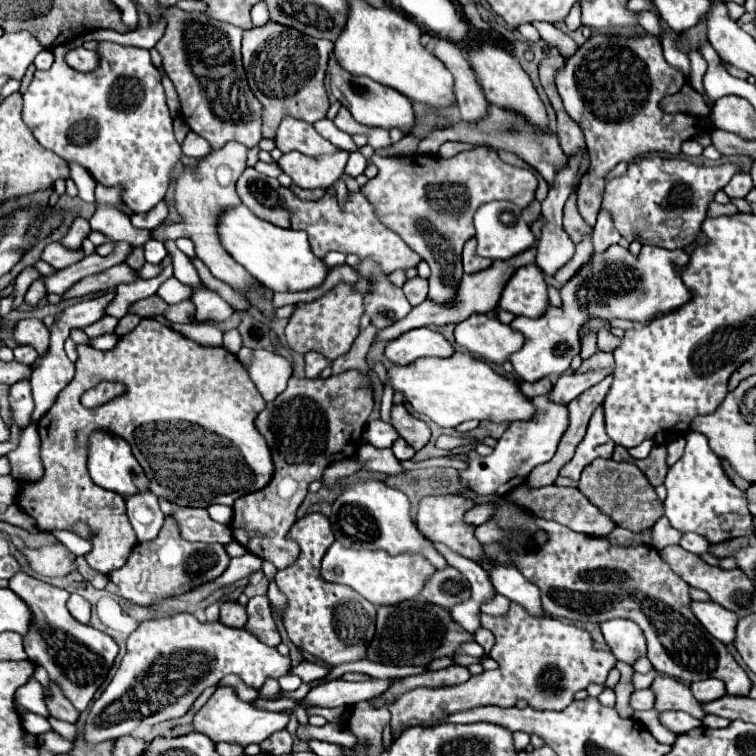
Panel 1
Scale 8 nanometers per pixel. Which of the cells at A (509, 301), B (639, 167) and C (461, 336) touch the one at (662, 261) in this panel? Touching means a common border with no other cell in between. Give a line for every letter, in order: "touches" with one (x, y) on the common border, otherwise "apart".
A: touches (533, 317)
B: touches (662, 247)
C: touches (522, 340)

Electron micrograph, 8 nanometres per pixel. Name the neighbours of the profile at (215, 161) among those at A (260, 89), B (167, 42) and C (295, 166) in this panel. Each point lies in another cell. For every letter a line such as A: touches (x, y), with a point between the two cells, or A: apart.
A: apart
B: touches (232, 141)
C: apart

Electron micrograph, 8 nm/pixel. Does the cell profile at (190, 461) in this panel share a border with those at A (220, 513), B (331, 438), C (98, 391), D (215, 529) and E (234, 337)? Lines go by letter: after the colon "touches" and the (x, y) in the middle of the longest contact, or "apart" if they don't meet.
A: touches (220, 504)
B: touches (270, 454)
C: touches (105, 402)
D: touches (192, 507)
E: touches (229, 350)

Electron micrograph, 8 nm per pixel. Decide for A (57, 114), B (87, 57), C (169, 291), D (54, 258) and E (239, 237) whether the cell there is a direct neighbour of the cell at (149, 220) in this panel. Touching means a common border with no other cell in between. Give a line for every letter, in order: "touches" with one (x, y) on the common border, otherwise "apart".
A: touches (149, 210)
B: apart
C: apart
D: apart
E: apart

